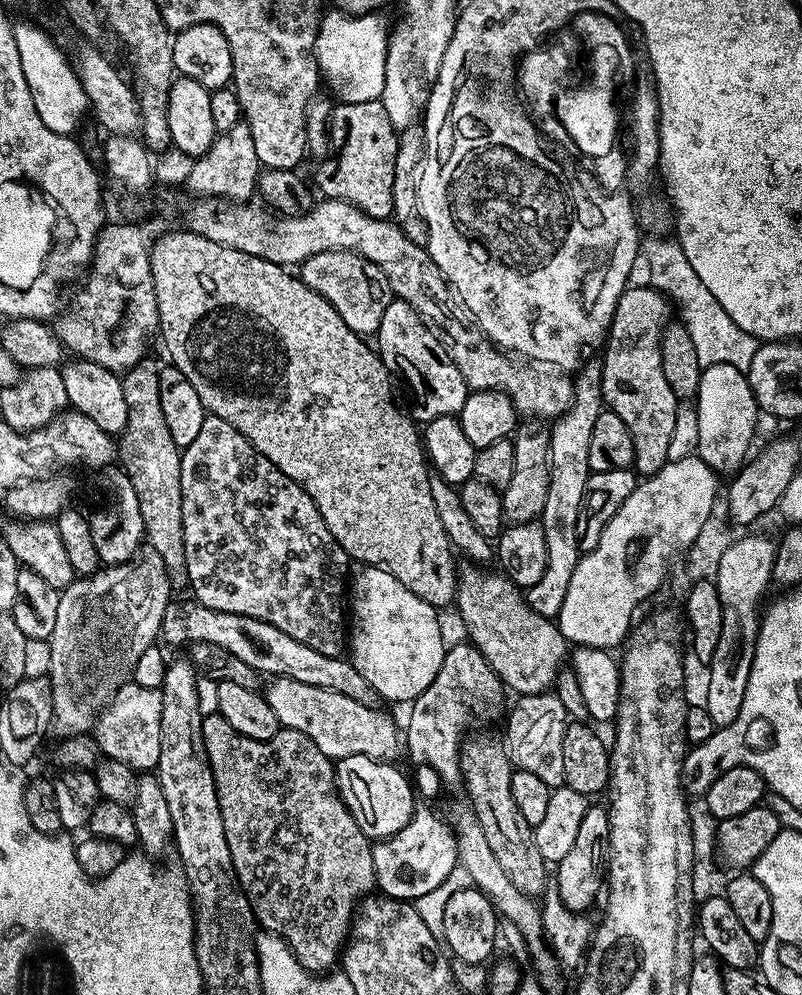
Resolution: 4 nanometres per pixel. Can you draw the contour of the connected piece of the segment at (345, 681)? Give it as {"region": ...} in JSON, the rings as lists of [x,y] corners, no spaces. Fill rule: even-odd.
{"region":[[[187,598],[181,604],[169,603],[166,614],[163,616],[161,628],[161,641],[165,644],[191,645],[193,642],[222,646],[238,662],[246,662],[255,672],[267,674],[275,678],[285,676],[298,682],[306,682],[306,686],[318,686],[326,690],[334,690],[338,694],[346,694],[362,702],[368,708],[377,707],[378,697],[376,692],[358,674],[358,670],[347,659],[340,656],[327,656],[278,630],[270,622],[255,620],[249,616],[230,614],[222,610],[214,610],[210,606],[201,604],[199,599]]]}

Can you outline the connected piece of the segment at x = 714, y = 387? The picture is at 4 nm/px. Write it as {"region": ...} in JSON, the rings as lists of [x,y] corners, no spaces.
{"region":[[[730,364],[710,365],[701,371],[694,405],[698,418],[698,444],[695,453],[713,471],[720,474],[735,473],[749,455],[747,452],[760,418],[757,400],[750,390],[747,375]]]}

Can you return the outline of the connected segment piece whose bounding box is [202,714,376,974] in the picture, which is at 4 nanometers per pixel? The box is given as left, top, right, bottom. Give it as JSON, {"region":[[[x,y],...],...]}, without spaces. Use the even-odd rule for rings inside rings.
{"region":[[[219,714],[205,715],[202,722],[202,734],[206,737],[208,745],[208,761],[214,774],[214,786],[218,794],[218,806],[222,810],[222,826],[226,830],[226,846],[230,846],[230,858],[234,862],[236,877],[240,888],[246,894],[246,898],[252,907],[252,913],[256,915],[257,925],[265,932],[271,932],[273,936],[285,940],[288,949],[298,958],[298,962],[306,971],[313,974],[324,974],[337,967],[341,959],[344,945],[350,935],[350,929],[354,923],[354,913],[365,896],[376,888],[376,875],[374,874],[374,860],[372,858],[372,844],[363,830],[354,822],[350,810],[340,799],[336,791],[336,770],[332,757],[322,754],[306,734],[302,734],[293,728],[281,727],[269,740],[258,738],[246,738],[246,734],[238,734],[226,718]]]}

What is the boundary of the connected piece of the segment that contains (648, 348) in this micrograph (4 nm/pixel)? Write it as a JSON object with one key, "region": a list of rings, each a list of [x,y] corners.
{"region":[[[629,286],[616,304],[612,327],[608,329],[602,355],[602,394],[604,403],[626,426],[636,447],[634,468],[650,477],[668,463],[667,447],[674,430],[678,398],[666,382],[660,365],[660,337],[669,323],[669,301],[651,286]]]}

